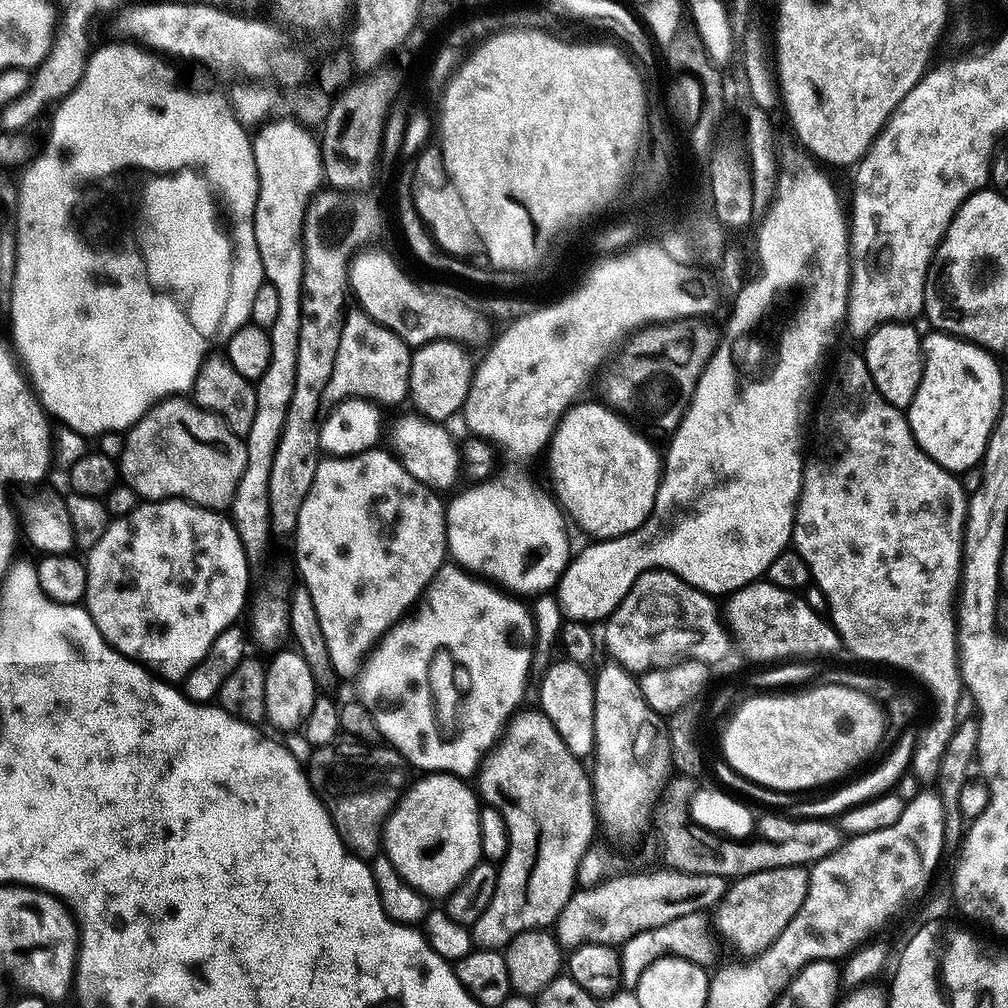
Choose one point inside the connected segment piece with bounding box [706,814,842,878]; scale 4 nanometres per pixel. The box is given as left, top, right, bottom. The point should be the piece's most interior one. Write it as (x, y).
(783, 842)

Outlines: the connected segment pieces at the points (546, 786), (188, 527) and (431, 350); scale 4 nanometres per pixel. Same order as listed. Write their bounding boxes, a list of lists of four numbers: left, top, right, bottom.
[[470,710,598,950],[82,500,250,682],[408,340,474,422]]

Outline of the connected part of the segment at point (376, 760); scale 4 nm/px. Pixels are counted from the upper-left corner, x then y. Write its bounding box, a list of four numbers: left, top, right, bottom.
[306,746,409,862]

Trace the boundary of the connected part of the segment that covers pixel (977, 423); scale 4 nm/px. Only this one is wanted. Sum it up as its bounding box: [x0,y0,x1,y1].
[906,332,1006,474]

